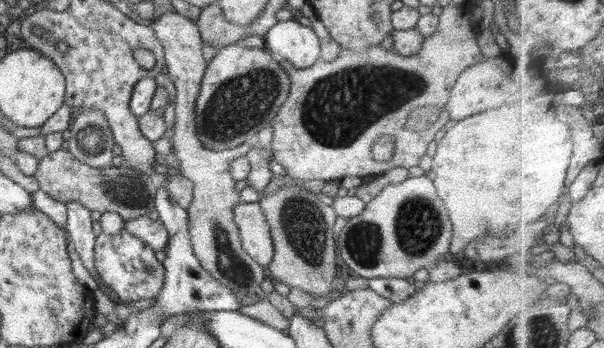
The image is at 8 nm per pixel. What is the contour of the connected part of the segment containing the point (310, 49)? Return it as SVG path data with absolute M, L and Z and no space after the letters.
M293 19L279 21L264 36L266 48L296 69L309 68L320 59L320 40L311 27Z

